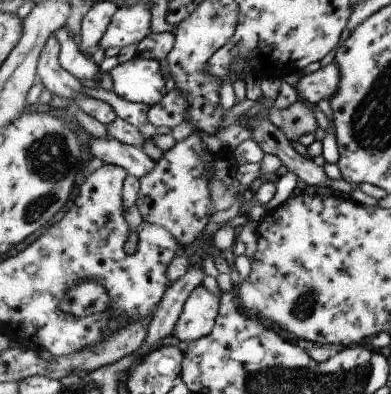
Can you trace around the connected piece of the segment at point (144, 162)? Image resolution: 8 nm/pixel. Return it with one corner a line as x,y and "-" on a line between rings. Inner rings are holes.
110,135
107,138
90,136
89,148
95,159
121,166
127,170
129,175
136,176
138,179
147,176
157,166
157,161
149,158
141,147
119,142
117,138

